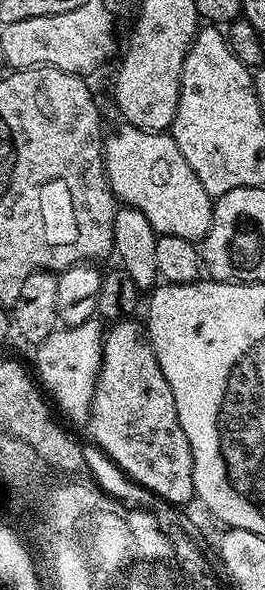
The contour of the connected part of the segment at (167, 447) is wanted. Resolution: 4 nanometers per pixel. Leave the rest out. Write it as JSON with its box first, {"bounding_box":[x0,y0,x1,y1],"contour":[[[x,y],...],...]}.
{"bounding_box":[88,319,195,506],"contour":[[[119,319],[105,329],[102,337],[102,369],[92,398],[88,429],[94,435],[93,443],[123,469],[131,480],[144,485],[170,504],[186,506],[189,500],[195,499],[192,446],[188,446],[188,438],[180,426],[180,418],[176,414],[176,398],[172,398],[172,386],[168,386],[164,370],[160,370],[154,348],[143,329],[139,325],[138,329],[130,320],[133,319]]]}

